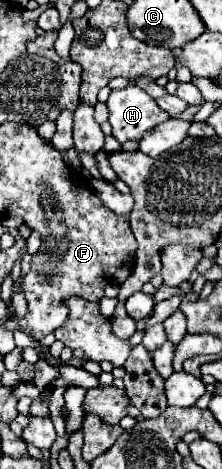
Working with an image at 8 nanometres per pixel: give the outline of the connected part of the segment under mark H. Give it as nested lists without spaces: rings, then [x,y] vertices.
[[[137,85],[113,89],[107,99],[107,107],[111,111],[109,123],[113,127],[113,137],[119,143],[129,139],[141,141],[147,131],[169,119],[169,115],[155,103],[155,99]]]

